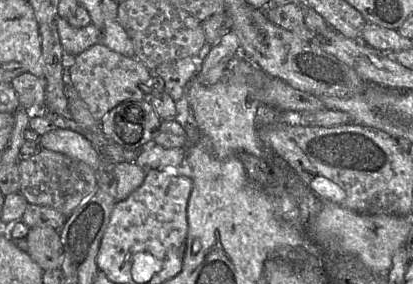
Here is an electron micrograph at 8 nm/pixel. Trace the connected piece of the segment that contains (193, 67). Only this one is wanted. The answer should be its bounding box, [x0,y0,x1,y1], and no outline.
[153,54,203,102]

